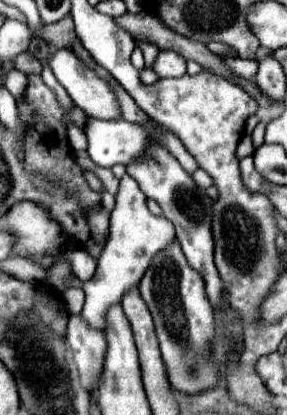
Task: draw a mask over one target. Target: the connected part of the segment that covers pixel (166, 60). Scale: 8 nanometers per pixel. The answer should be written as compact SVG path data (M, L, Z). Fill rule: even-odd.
M161 50L153 62L153 70L159 78L179 78L187 72L187 62L175 50Z

